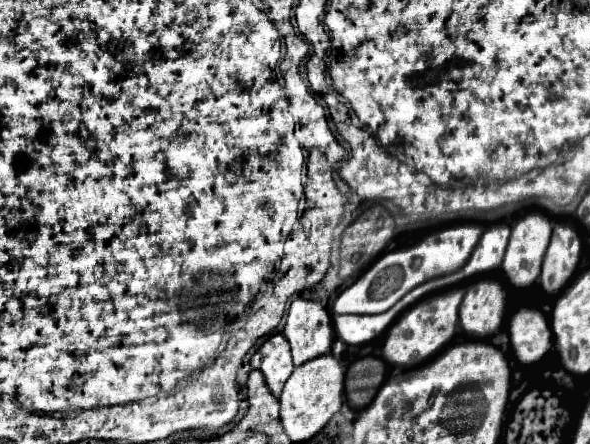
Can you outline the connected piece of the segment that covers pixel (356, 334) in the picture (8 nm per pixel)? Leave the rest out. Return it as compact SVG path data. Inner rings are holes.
M415 291L413 295L405 295L401 297L389 311L379 313L379 315L335 315L333 317L333 325L335 325L335 333L341 341L345 341L347 345L361 345L367 343L371 339L375 339L377 335L381 335L395 319L397 315L405 309L411 307L413 303L417 303L421 297L419 291Z

